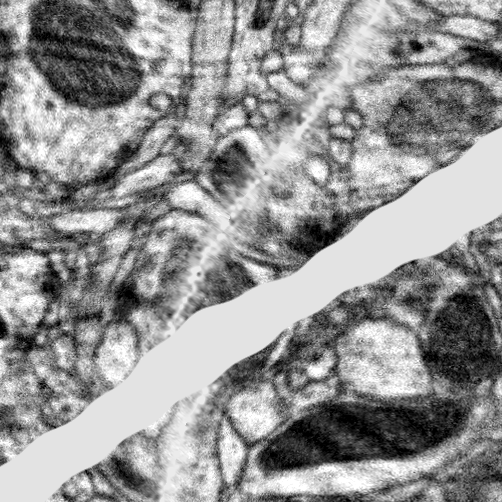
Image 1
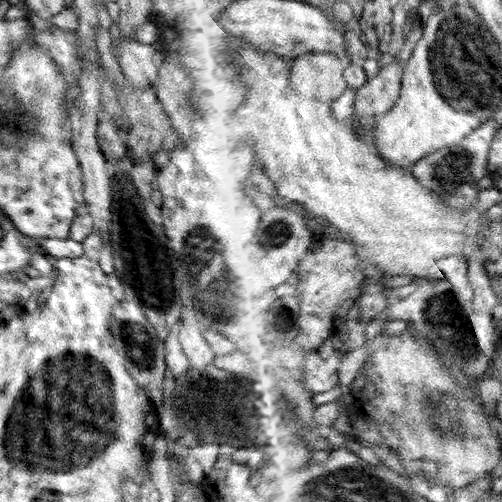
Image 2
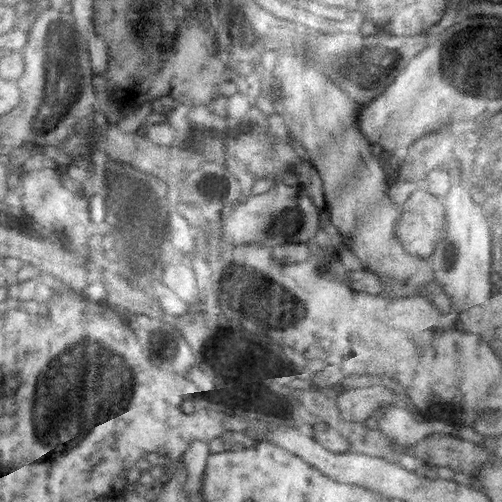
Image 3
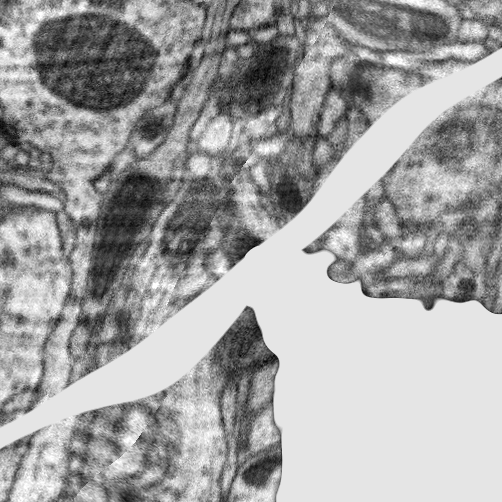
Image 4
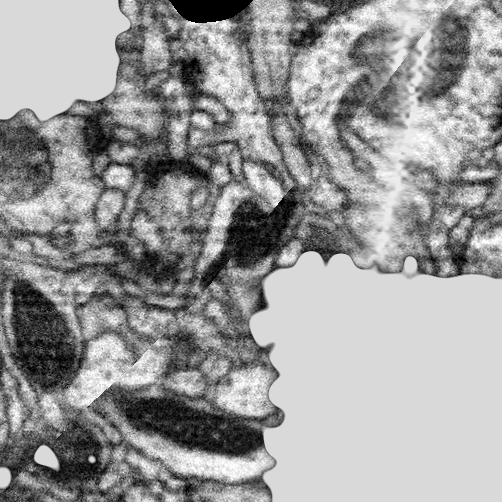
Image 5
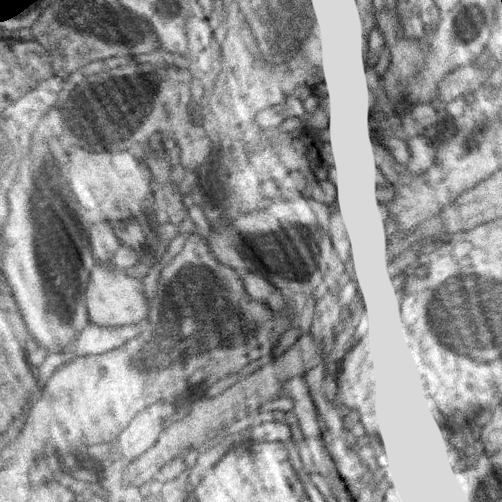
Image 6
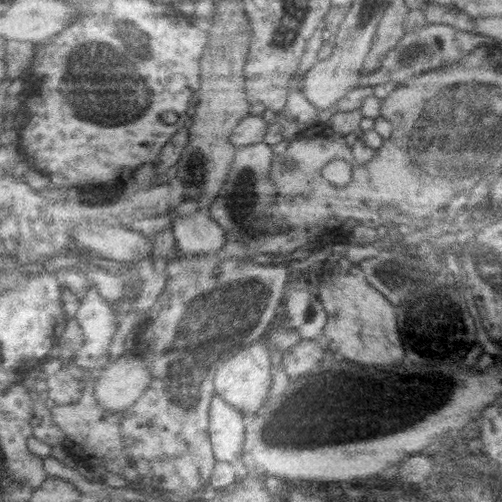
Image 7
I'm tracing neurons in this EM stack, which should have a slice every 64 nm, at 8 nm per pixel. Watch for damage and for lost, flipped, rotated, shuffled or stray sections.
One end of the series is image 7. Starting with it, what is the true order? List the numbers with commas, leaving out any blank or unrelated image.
7, 1, 6, 5, 4, 3, 2

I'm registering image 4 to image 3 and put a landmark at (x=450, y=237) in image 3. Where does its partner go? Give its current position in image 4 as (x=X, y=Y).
(x=268, y=466)

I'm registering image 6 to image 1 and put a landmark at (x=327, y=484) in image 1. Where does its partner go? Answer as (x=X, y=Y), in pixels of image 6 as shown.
(x=11, y=260)

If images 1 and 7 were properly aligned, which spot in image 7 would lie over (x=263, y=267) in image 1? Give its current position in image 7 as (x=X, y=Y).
(x=278, y=267)

